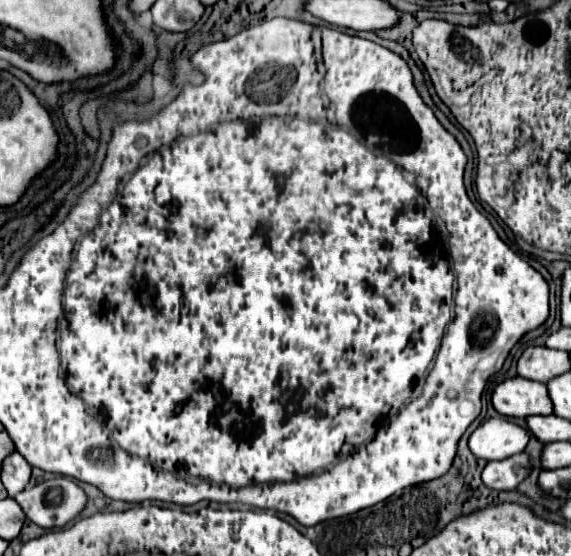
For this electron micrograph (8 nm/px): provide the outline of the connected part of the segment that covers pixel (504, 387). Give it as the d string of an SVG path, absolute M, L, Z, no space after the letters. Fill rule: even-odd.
M521 376L497 384L491 402L499 414L509 418L551 414L551 400L547 396L547 386Z

